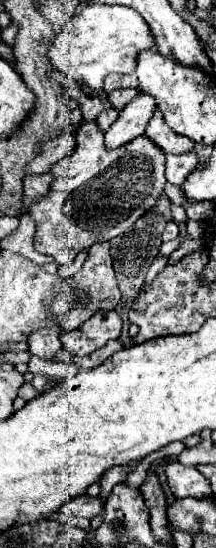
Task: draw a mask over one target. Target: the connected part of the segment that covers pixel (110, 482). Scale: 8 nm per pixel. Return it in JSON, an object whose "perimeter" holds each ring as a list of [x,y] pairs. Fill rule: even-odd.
{"perimeter":[[[125,465],[125,467],[113,467],[113,469],[109,469],[103,477],[101,477],[101,499],[105,501],[107,499],[107,495],[109,495],[109,491],[117,485],[117,483],[123,483],[125,479],[127,479],[127,475],[129,475],[129,467]]]}

